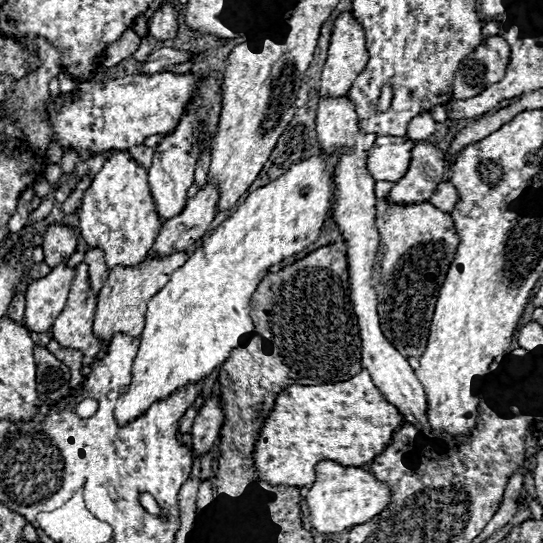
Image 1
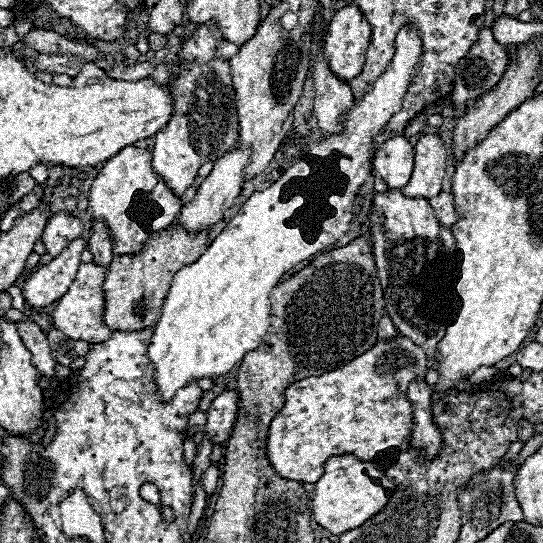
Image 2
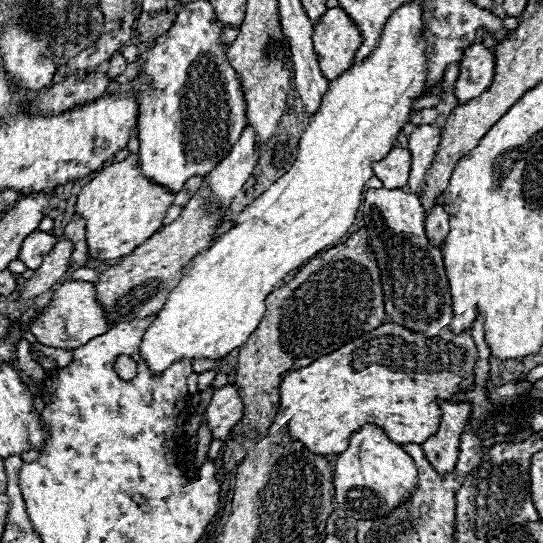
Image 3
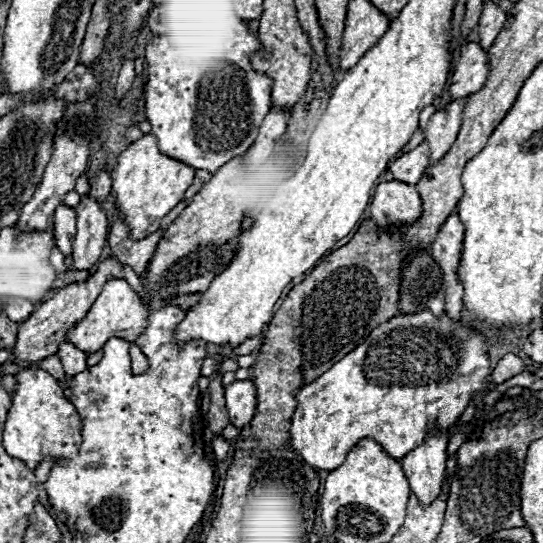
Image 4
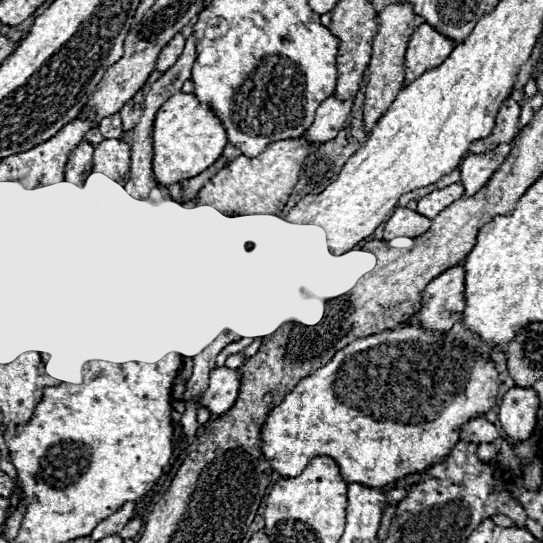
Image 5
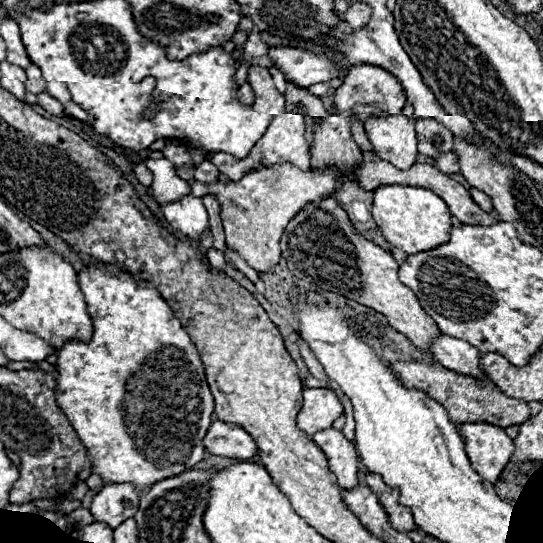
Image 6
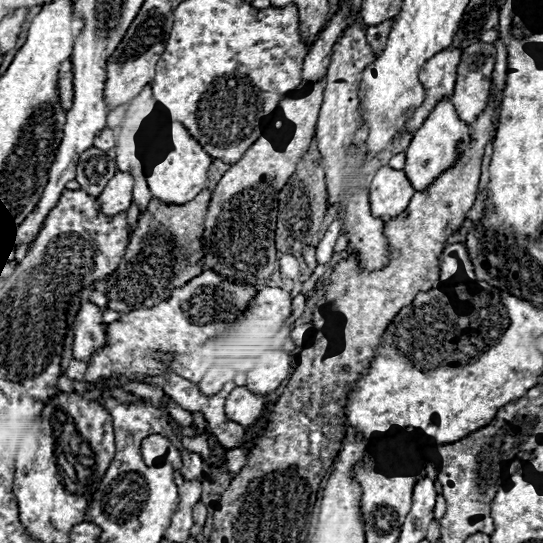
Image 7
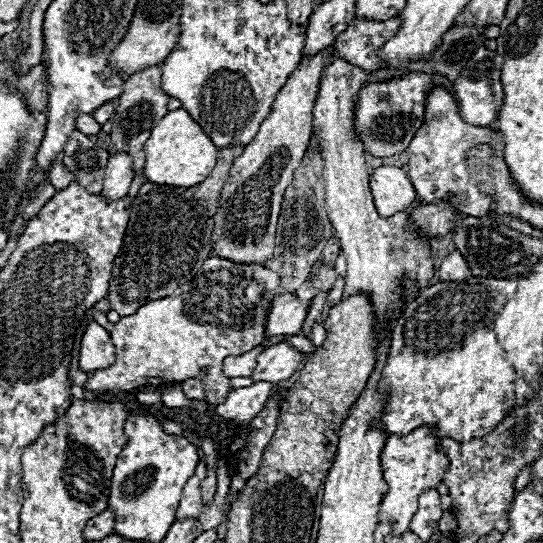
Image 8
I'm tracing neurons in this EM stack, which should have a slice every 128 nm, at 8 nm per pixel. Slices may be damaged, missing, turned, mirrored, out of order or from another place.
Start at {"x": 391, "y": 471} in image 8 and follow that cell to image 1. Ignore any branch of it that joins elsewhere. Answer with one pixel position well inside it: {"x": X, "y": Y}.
{"x": 348, "y": 496}

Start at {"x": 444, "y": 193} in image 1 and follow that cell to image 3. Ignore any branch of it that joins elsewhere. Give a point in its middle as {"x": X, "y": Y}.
{"x": 437, "y": 225}

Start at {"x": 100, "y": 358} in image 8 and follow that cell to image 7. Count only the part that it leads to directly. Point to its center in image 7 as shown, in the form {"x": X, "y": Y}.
{"x": 90, "y": 331}

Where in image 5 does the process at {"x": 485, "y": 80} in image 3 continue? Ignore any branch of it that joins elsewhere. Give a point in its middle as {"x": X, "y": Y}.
{"x": 507, "y": 121}

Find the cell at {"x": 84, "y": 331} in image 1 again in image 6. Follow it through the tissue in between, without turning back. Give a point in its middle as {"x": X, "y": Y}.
{"x": 282, "y": 141}

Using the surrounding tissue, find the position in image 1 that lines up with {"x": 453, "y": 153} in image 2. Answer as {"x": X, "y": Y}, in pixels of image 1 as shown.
{"x": 456, "y": 152}

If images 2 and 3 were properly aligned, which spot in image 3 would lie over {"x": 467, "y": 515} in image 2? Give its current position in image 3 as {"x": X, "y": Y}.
{"x": 479, "y": 509}

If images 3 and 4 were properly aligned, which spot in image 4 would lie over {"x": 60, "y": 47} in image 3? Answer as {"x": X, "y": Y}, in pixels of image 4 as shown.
{"x": 71, "y": 40}

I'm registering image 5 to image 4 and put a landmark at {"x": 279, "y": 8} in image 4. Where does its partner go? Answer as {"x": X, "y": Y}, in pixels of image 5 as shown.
{"x": 348, "y": 19}

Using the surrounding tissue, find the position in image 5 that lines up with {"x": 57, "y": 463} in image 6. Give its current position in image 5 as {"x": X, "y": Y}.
{"x": 484, "y": 482}

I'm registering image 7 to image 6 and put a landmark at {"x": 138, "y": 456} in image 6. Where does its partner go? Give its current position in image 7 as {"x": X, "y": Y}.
{"x": 505, "y": 341}

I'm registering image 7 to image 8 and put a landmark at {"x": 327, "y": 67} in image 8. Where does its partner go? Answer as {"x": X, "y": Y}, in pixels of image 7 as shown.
{"x": 344, "y": 61}

